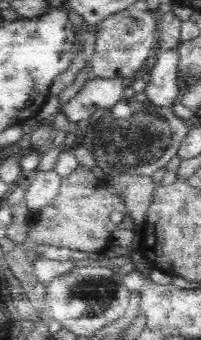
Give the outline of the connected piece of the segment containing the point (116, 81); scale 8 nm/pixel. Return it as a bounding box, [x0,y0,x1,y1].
[62,75,134,122]

